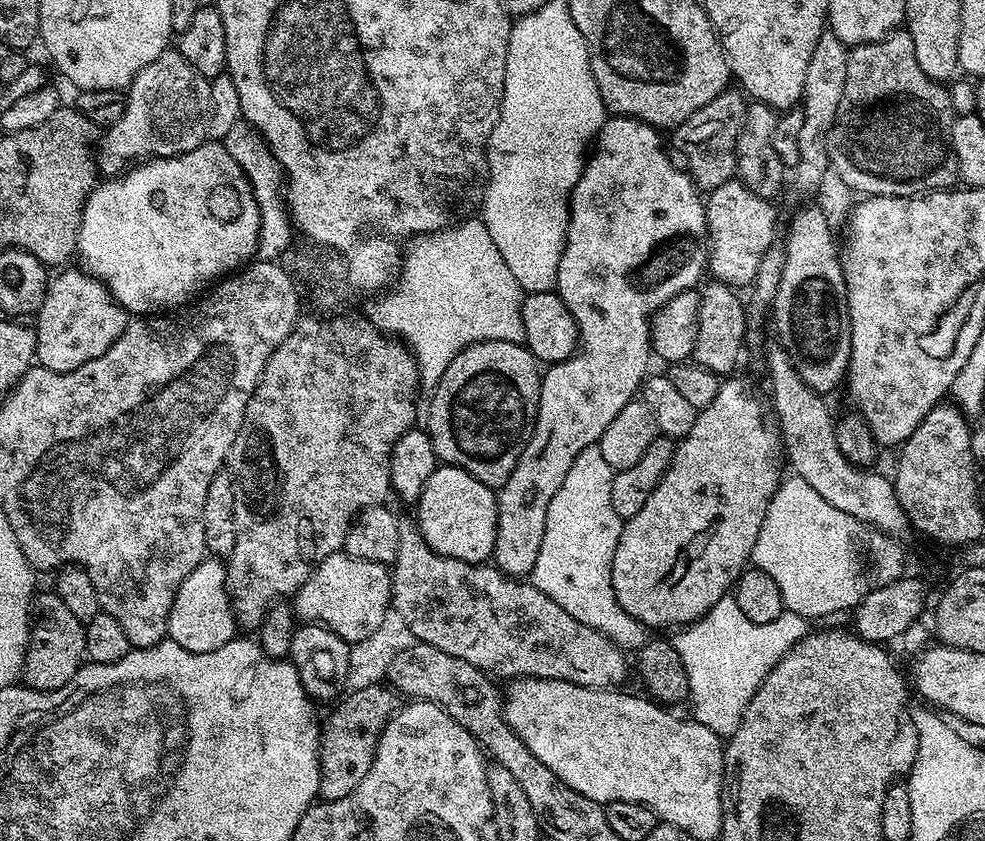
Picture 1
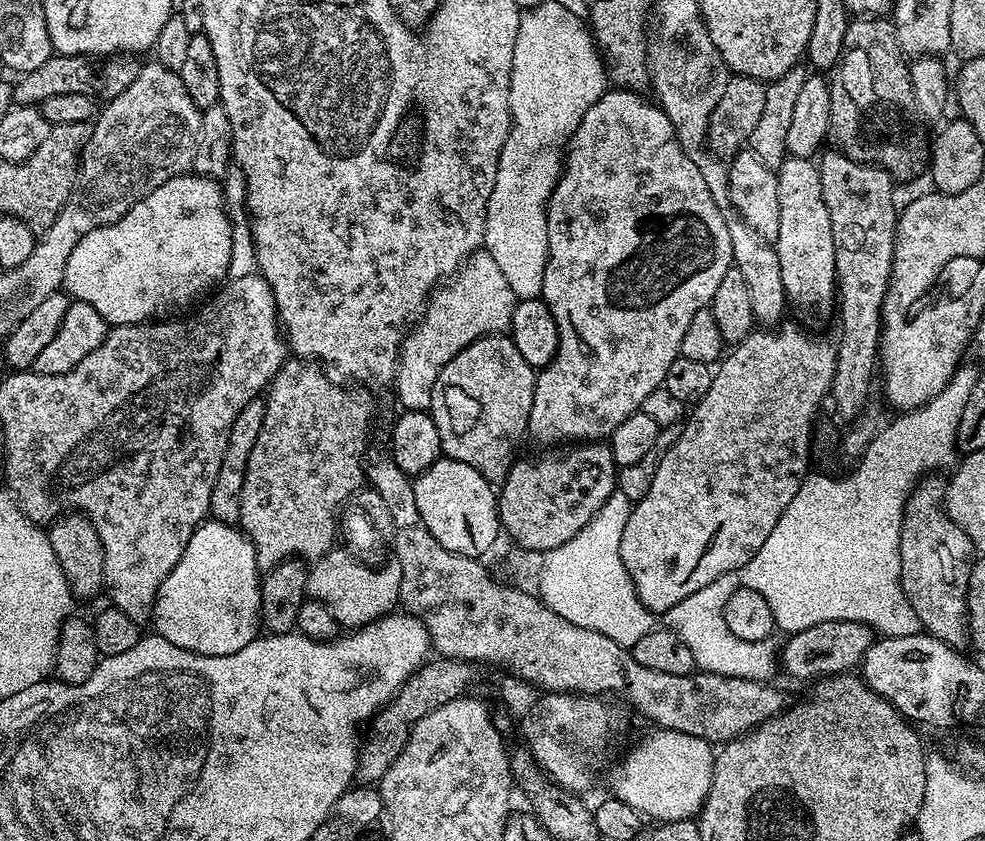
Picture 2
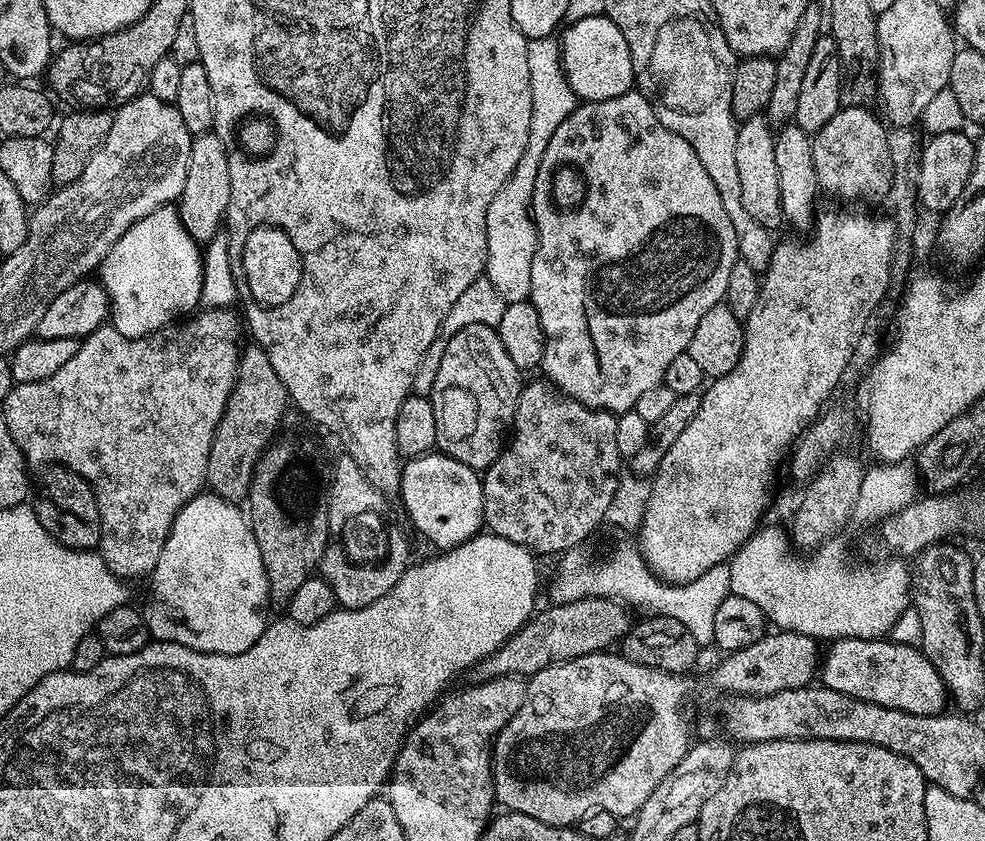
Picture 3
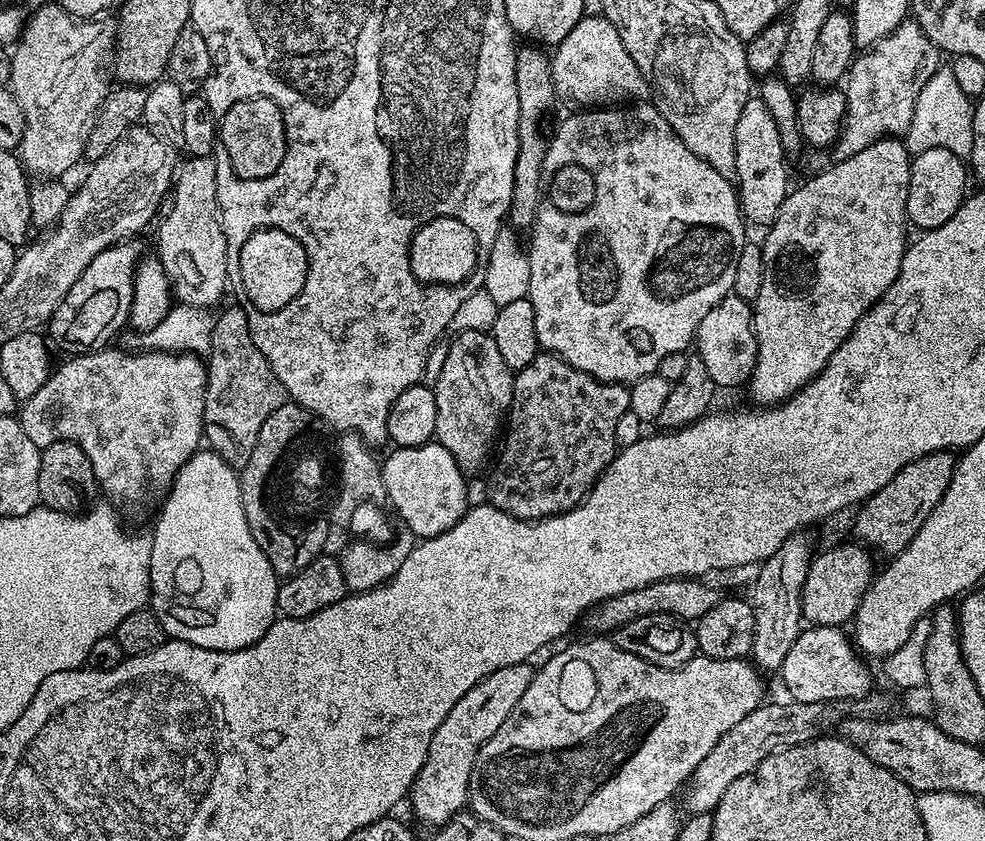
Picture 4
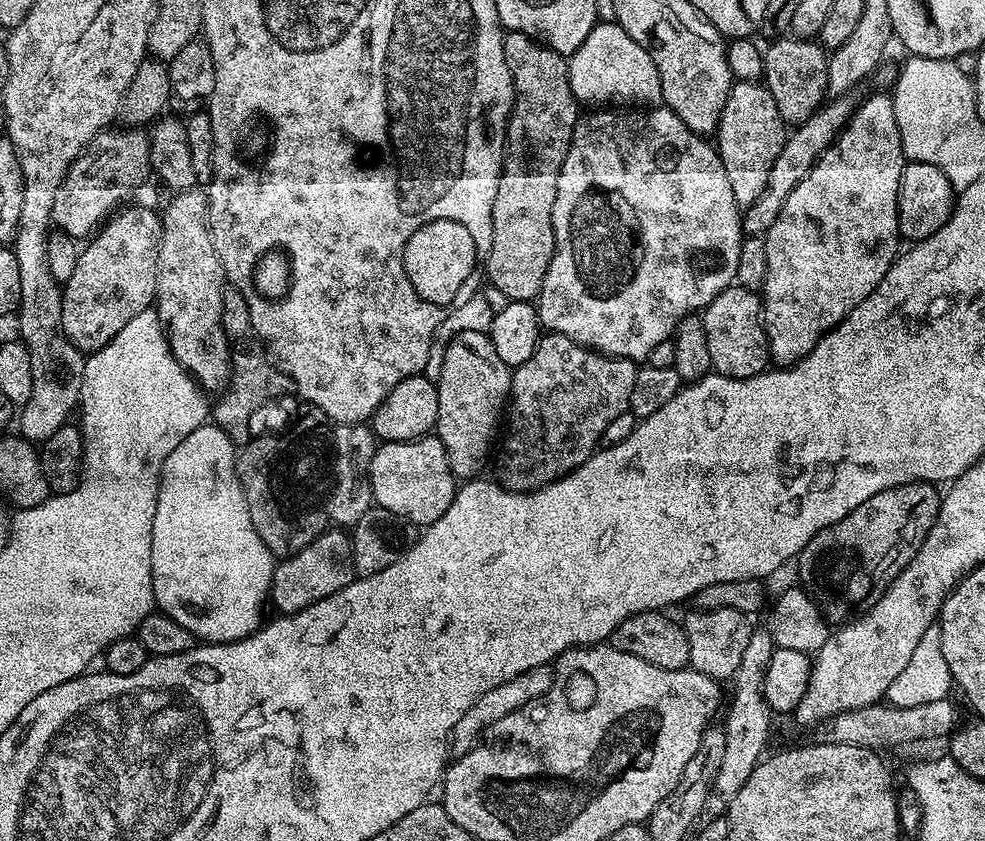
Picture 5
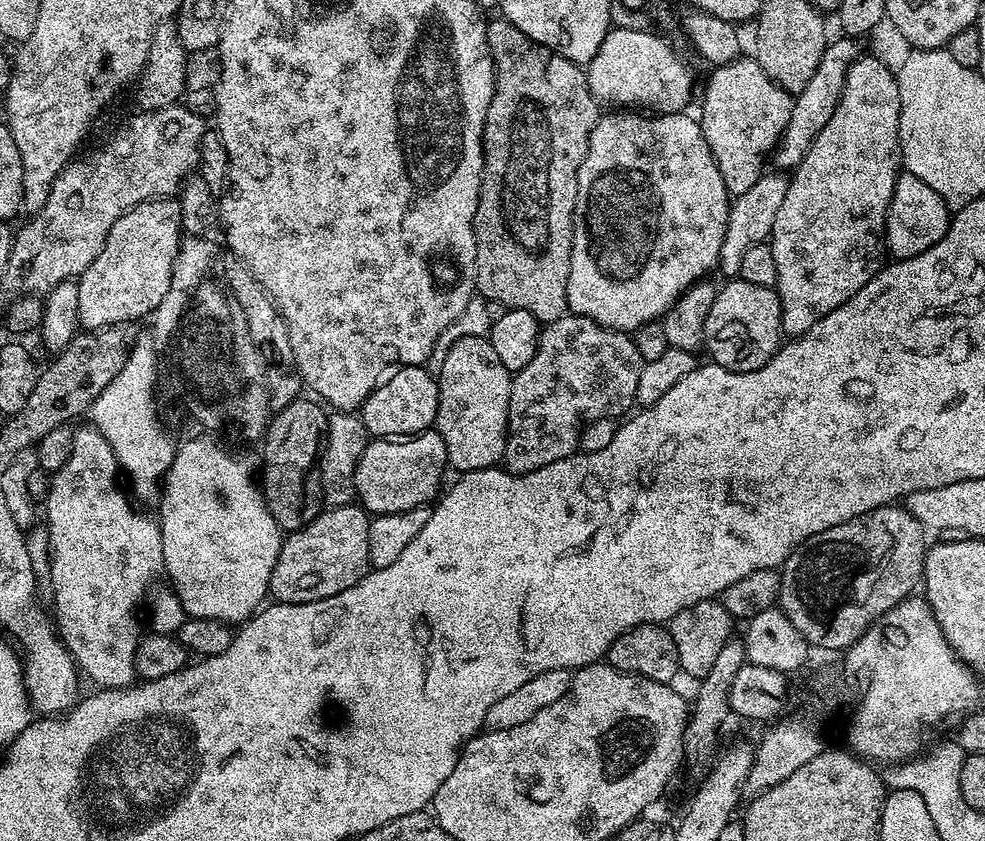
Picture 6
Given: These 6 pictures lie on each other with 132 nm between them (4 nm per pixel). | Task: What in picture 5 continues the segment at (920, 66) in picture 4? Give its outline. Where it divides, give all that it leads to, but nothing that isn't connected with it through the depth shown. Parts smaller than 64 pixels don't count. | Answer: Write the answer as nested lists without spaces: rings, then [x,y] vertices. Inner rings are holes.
[[[851,95],[831,99],[809,120],[795,125],[787,133],[782,150],[779,152],[778,158],[774,158],[774,166],[770,168],[768,191],[761,194],[758,202],[754,202],[754,206],[743,209],[742,227],[748,236],[764,236],[770,230],[770,226],[774,226],[774,218],[778,218],[786,198],[790,198],[790,190],[794,190],[794,186],[798,186],[798,182],[802,182],[802,178],[806,178],[806,174],[810,174],[814,162],[836,140],[836,135],[841,132],[852,116],[854,111],[854,100],[852,99]]]

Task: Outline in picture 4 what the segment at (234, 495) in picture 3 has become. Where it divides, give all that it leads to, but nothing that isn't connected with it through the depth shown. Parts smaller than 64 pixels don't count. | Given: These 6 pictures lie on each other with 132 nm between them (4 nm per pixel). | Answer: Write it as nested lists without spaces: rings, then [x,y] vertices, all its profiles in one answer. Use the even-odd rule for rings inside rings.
[[[232,303],[229,308],[219,309],[221,312],[216,316],[206,353],[208,385],[204,395],[203,439],[211,451],[239,470],[250,462],[250,454],[254,454],[262,422],[266,422],[266,418],[270,418],[270,414],[274,414],[289,395],[282,382],[278,382],[274,370],[270,370],[270,362],[266,362],[262,350],[254,346],[246,310],[239,303]]]

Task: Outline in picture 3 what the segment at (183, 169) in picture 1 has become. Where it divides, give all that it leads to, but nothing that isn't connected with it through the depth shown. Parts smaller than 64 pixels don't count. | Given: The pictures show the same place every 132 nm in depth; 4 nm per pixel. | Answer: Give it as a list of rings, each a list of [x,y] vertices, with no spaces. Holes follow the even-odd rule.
[[[165,206],[134,222],[134,226],[130,226],[126,234],[122,234],[118,242],[114,242],[114,246],[99,266],[98,280],[104,285],[108,295],[110,323],[118,330],[118,334],[126,334],[126,338],[149,336],[152,332],[179,321],[200,304],[204,281],[202,248],[186,230],[186,226],[182,226],[179,211],[175,207]]]

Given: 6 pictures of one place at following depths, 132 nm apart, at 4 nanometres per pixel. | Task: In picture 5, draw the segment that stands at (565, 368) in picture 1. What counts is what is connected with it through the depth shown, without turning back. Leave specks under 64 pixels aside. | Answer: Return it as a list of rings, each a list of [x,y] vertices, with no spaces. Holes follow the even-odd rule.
[[[652,106],[647,110],[592,110],[589,112],[592,112],[589,116],[581,115],[577,119],[572,131],[572,141],[566,150],[566,158],[562,162],[562,170],[558,174],[558,198],[554,200],[554,218],[552,219],[556,245],[538,297],[540,323],[548,332],[566,334],[566,338],[574,338],[574,342],[592,348],[596,352],[603,352],[606,356],[621,356],[627,360],[644,362],[647,361],[649,354],[659,343],[667,341],[675,333],[682,318],[707,308],[710,302],[714,302],[714,298],[718,298],[718,294],[722,294],[722,290],[726,290],[735,281],[738,270],[738,254],[742,250],[742,242],[746,239],[746,233],[742,227],[742,210],[734,202],[734,190],[730,190],[730,181],[726,179],[726,166],[722,166],[722,158],[717,154],[715,147],[705,137],[698,135],[694,130],[690,130],[690,126],[686,126],[686,122],[682,122],[682,118],[678,118],[678,114],[671,112],[667,106]]]

